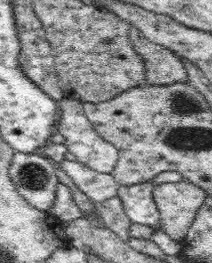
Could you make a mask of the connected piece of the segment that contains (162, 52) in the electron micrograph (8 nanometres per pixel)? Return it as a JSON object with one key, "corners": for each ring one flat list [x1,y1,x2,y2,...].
{"corners":[[132,25,130,26,130,32,133,38,134,51,147,64,148,74,143,84,166,85,176,82,188,82,181,60,169,48,146,39]]}

